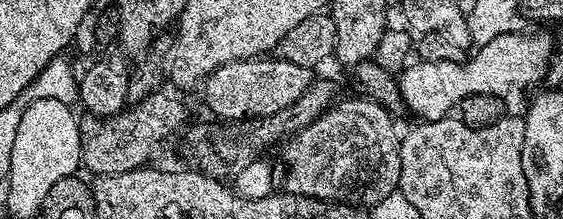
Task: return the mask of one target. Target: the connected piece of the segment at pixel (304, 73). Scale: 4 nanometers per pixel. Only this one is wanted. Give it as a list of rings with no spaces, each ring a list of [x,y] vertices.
[[[252,58],[231,60],[213,69],[203,81],[201,91],[212,117],[223,122],[236,122],[246,120],[247,117],[275,115],[278,111],[293,107],[309,90],[312,81],[312,69],[305,66],[297,66],[294,62],[278,58]]]

